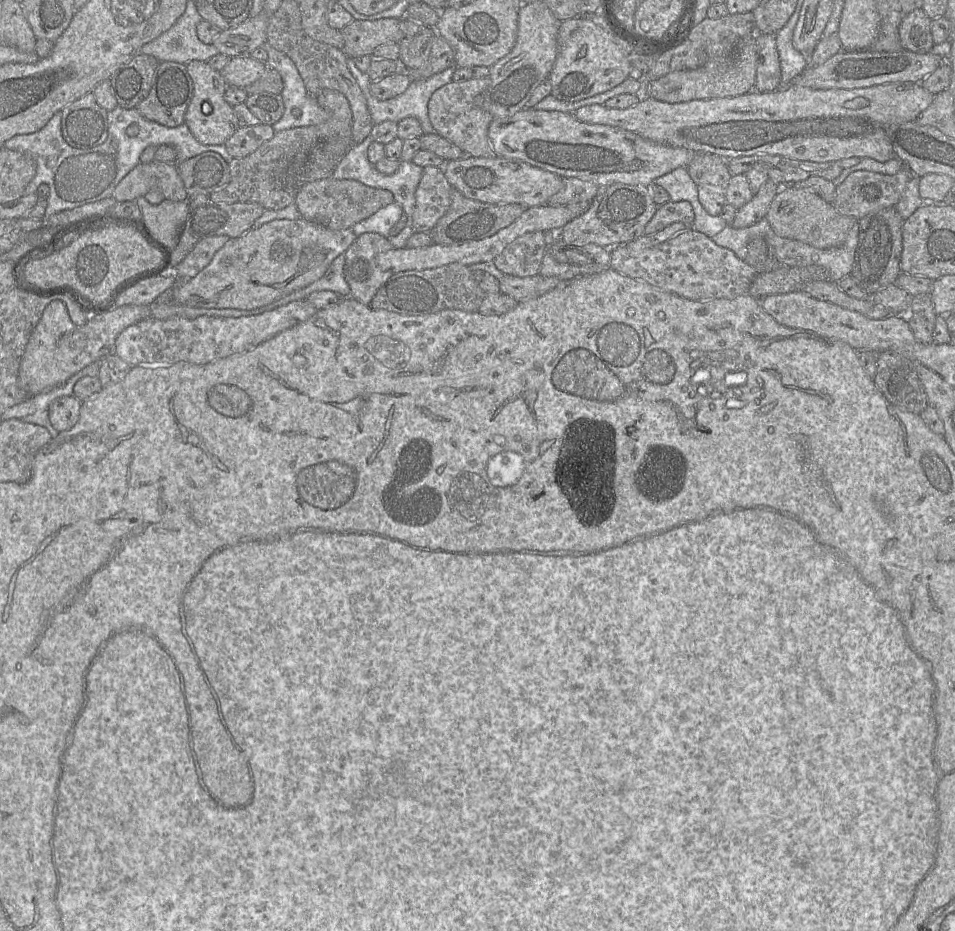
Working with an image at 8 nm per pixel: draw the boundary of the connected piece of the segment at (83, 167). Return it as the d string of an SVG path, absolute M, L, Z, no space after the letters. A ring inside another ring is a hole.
M119 105L107 112L107 116L108 135L98 146L77 149L67 144L61 132L61 111L56 112L39 131L15 135L4 142L3 147L26 154L36 162L36 173L23 191L23 195L37 193L41 184L49 186L47 207L42 222L57 212L111 197L117 184L140 163L139 157L148 146L172 146L176 150L176 164L207 151L218 153L227 163L233 159L223 144L204 145L198 142L186 123L177 127L167 127L144 118L136 108L126 109ZM132 124L139 127L139 133L135 137L126 134L126 129Z

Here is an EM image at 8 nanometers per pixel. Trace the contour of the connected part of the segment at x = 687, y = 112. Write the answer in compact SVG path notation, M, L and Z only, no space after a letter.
M793 82L771 92L748 93L724 98L667 103L643 96L640 102L626 109L593 104L577 109L573 114L581 122L619 127L634 132L658 144L683 147L694 152L708 152L731 159L755 154L780 155L791 159L830 162L857 156L886 162L895 157L888 128L916 121L933 99L921 83L896 82L854 89L812 89Z

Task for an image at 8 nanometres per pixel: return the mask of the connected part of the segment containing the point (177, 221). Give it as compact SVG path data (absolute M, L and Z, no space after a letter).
M144 196L138 197L135 201L142 214L142 223L154 238L174 249L188 217L187 201L176 202L164 199L161 203L152 205L145 200Z

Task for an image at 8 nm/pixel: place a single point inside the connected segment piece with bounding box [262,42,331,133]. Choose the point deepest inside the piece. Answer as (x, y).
(301, 109)

